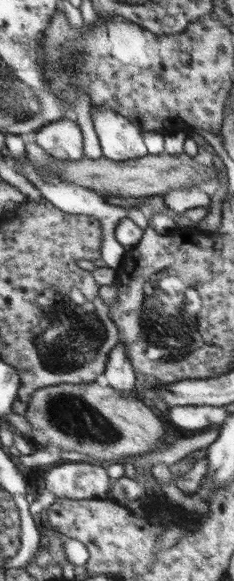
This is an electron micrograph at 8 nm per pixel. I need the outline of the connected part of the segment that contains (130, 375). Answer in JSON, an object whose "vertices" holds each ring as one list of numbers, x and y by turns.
{"vertices":[[123,342,113,348,105,377,111,389,117,390,126,396,135,392,136,371,128,359,128,349]]}

